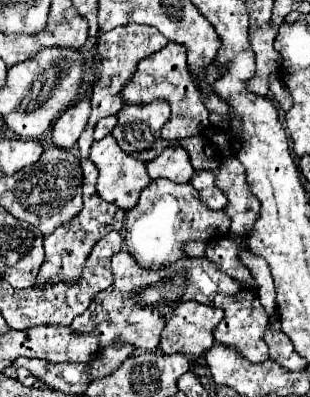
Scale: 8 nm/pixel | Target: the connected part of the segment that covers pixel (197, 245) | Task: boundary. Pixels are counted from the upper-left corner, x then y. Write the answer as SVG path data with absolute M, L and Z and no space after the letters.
M188 241L188 243L184 243L184 251L186 251L188 257L202 257L204 251L206 251L206 243Z

